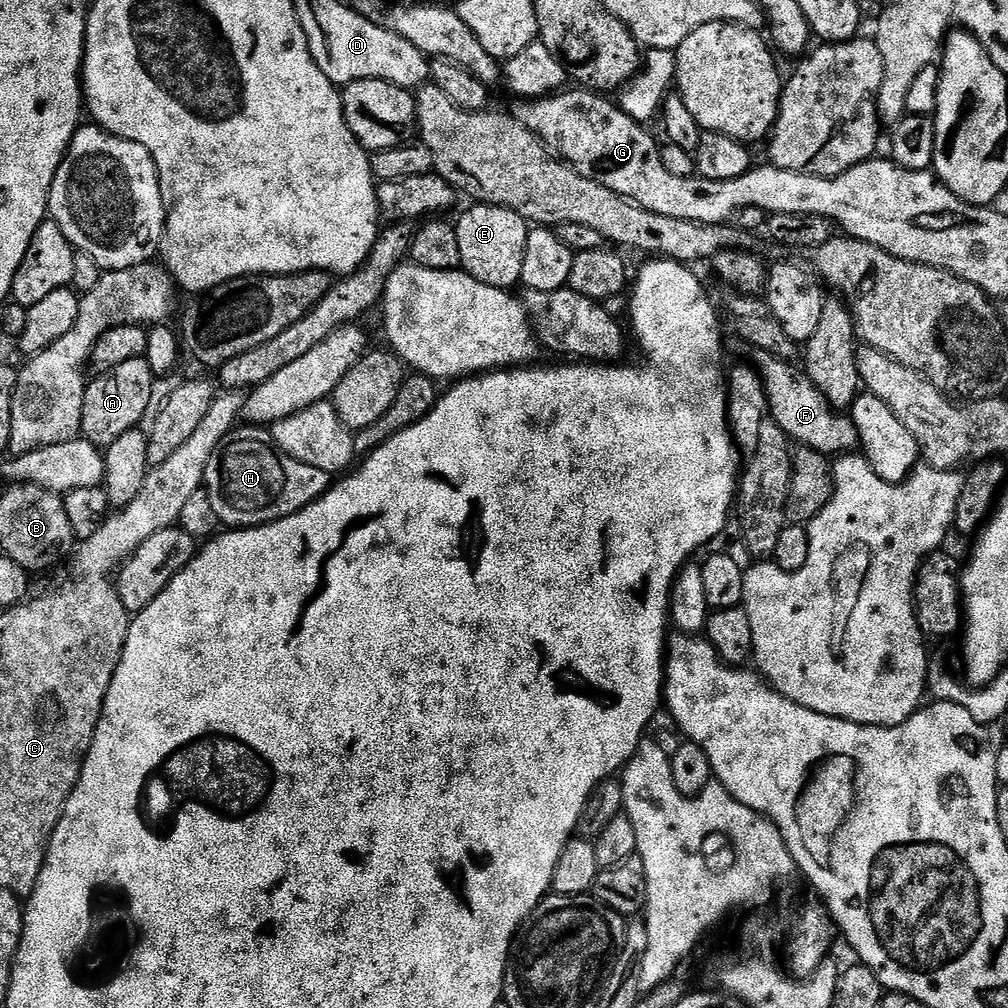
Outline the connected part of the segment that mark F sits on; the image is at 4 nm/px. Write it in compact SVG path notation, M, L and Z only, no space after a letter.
M755 350L751 355L751 363L760 373L768 395L770 419L782 426L789 441L812 448L829 458L851 453L857 447L858 437L851 415L841 414L833 408L803 367L787 360L779 360L774 354L766 354L766 350Z

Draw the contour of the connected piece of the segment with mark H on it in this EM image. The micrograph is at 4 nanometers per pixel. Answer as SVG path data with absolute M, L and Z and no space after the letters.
M237 426L210 454L203 491L214 506L214 514L221 525L232 530L258 528L275 520L301 512L326 494L334 483L333 473L306 466L298 458L290 458L272 440L272 433L264 426Z

